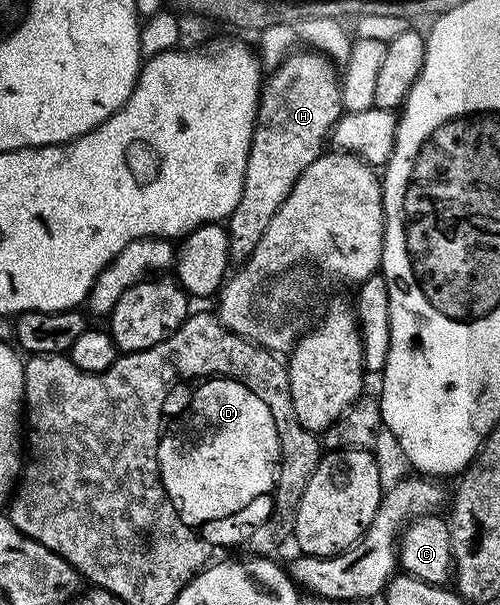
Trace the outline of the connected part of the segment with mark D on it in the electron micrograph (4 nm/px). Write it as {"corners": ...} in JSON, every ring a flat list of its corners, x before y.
{"corners":[[206,378,198,386,174,429,158,441,158,471,162,485,176,506,183,525,188,528,199,528,210,520,224,518,241,510,256,497,271,493,277,485,282,458,272,410,268,410,268,405,252,394,250,388,229,378]]}

